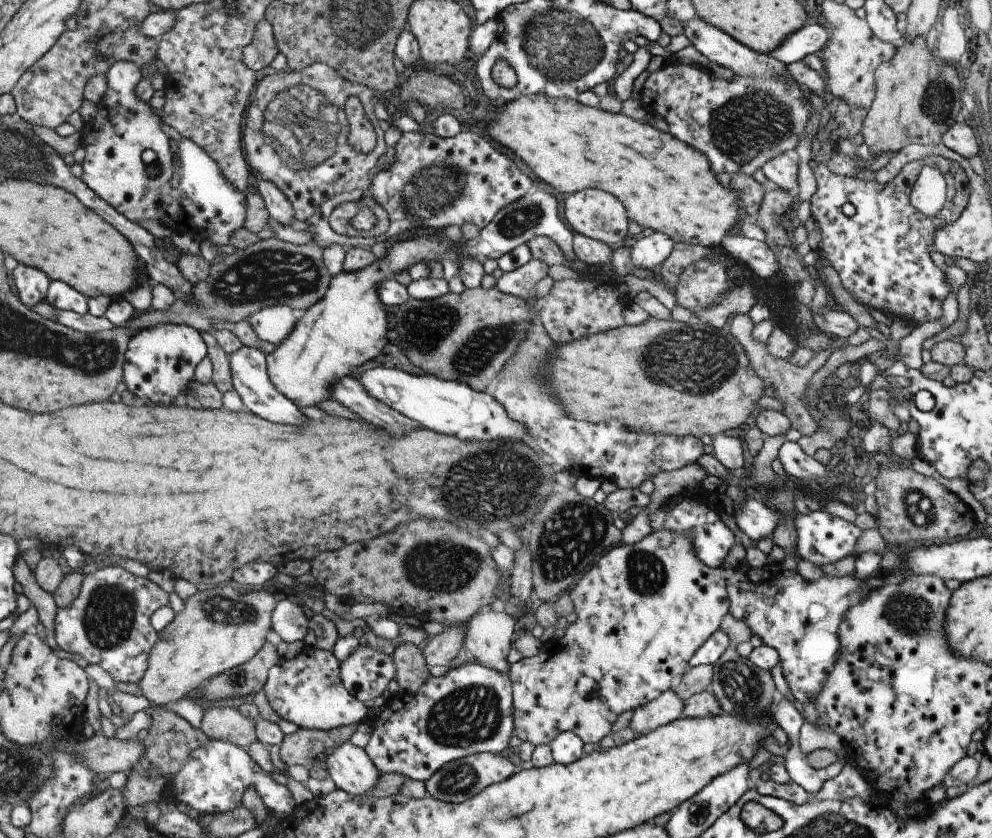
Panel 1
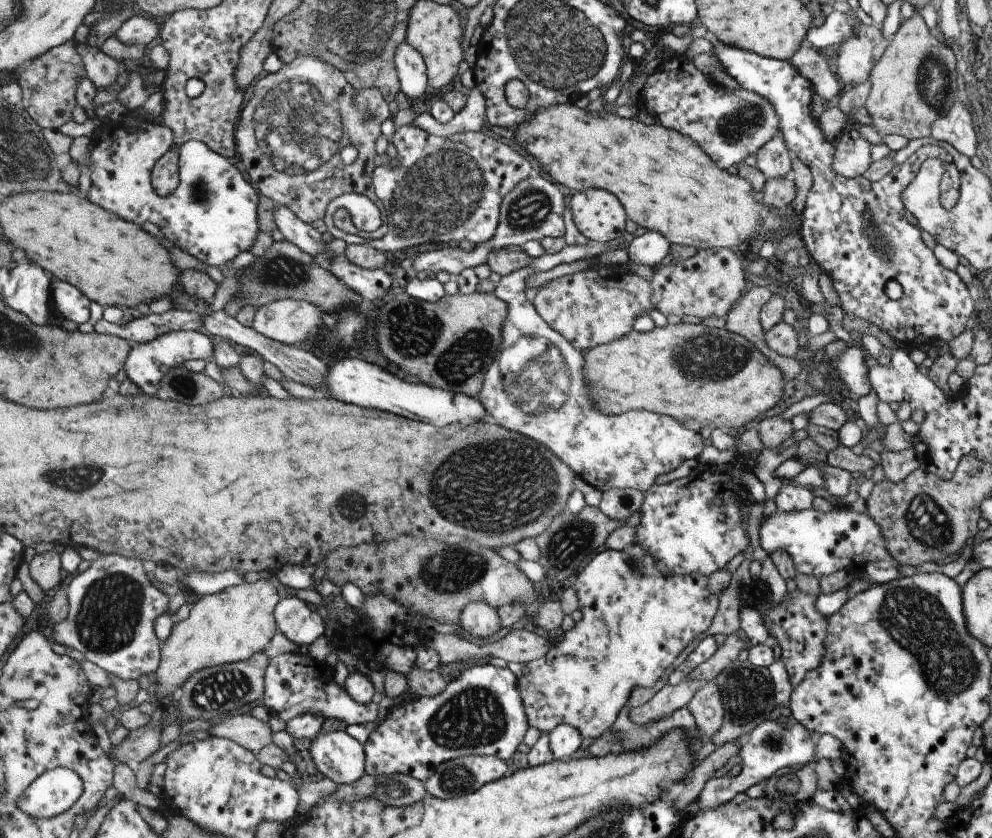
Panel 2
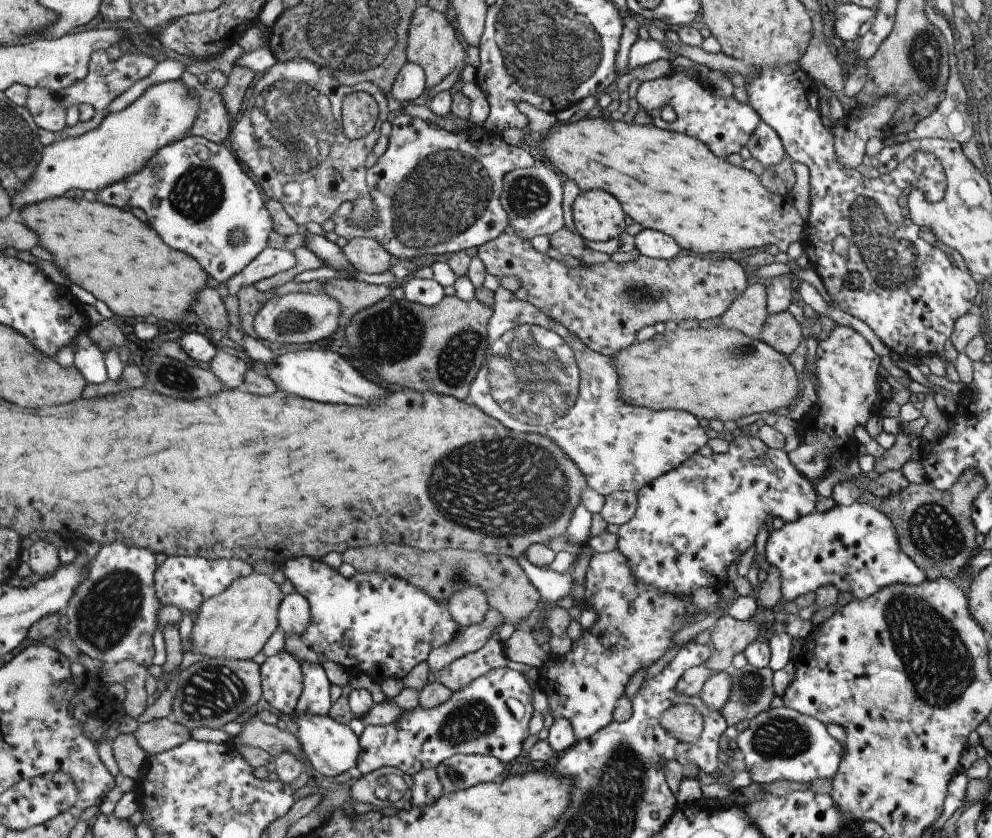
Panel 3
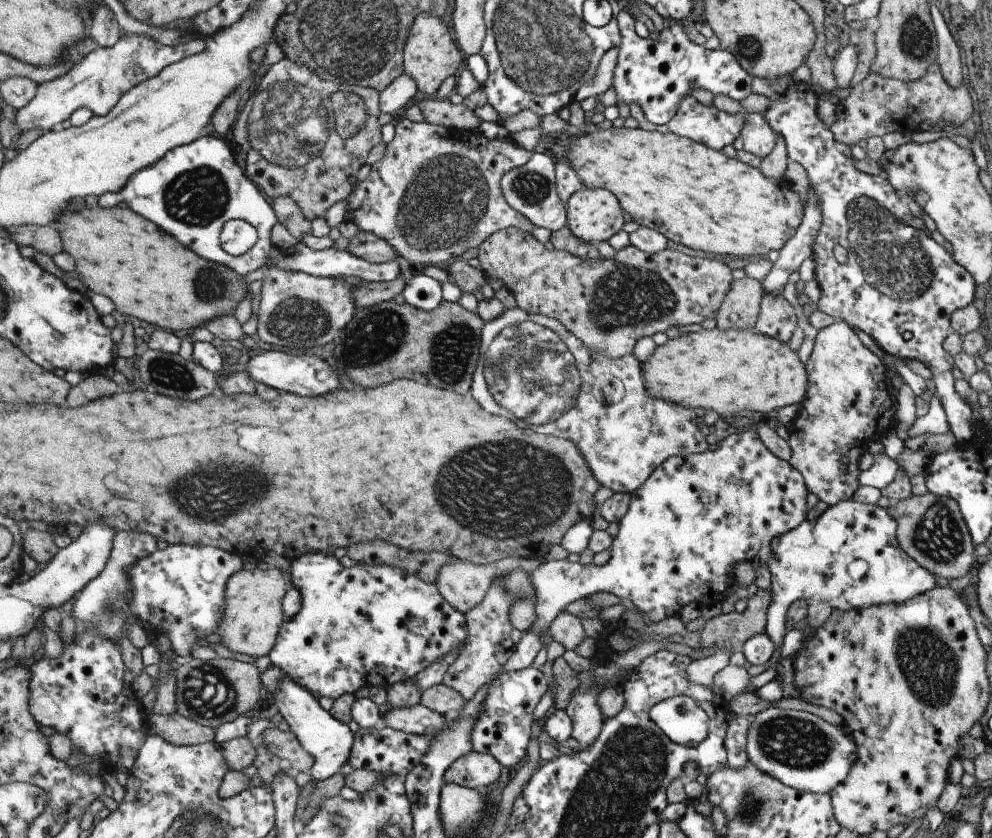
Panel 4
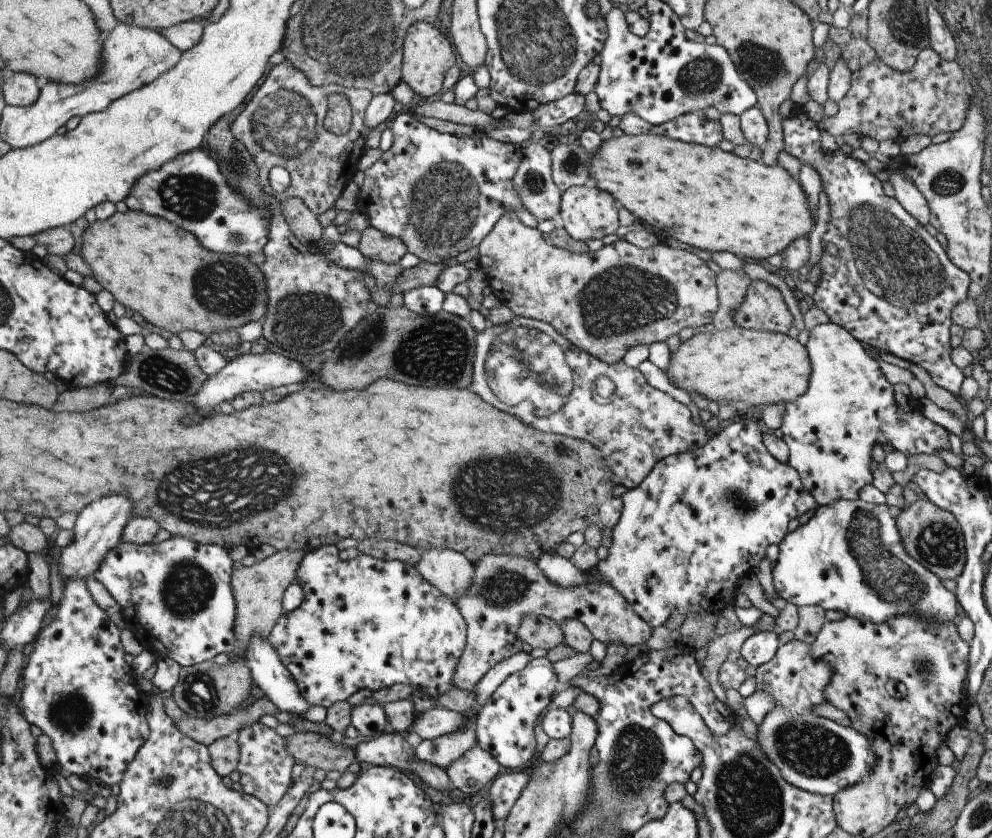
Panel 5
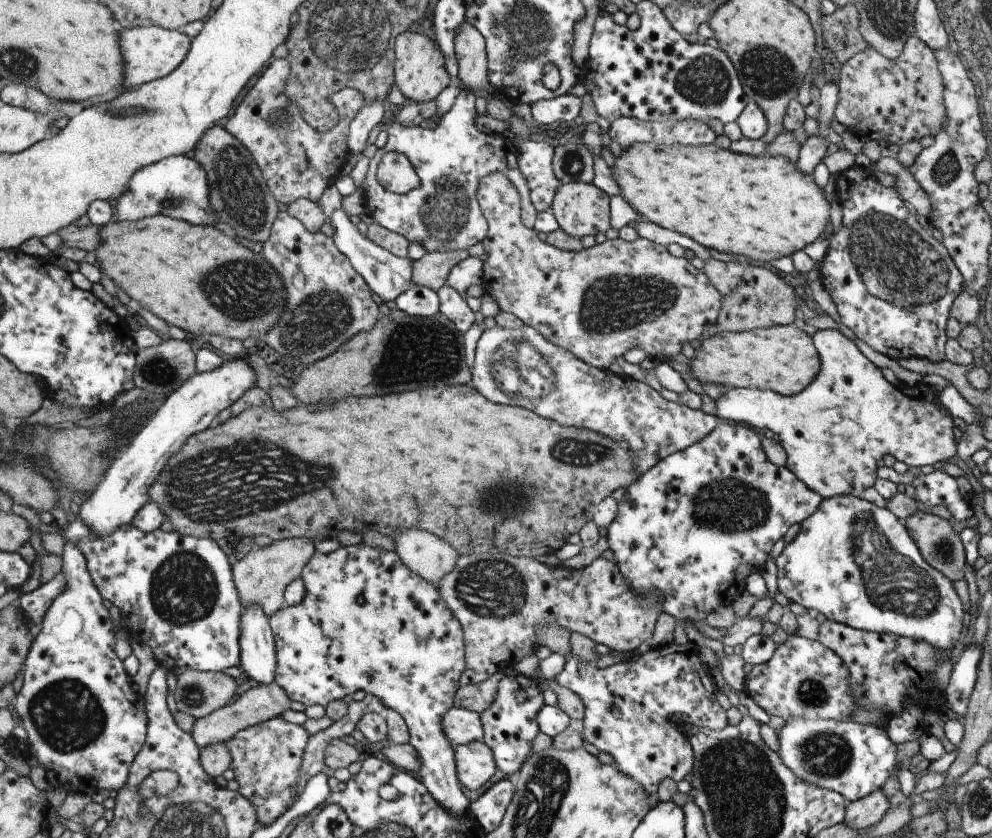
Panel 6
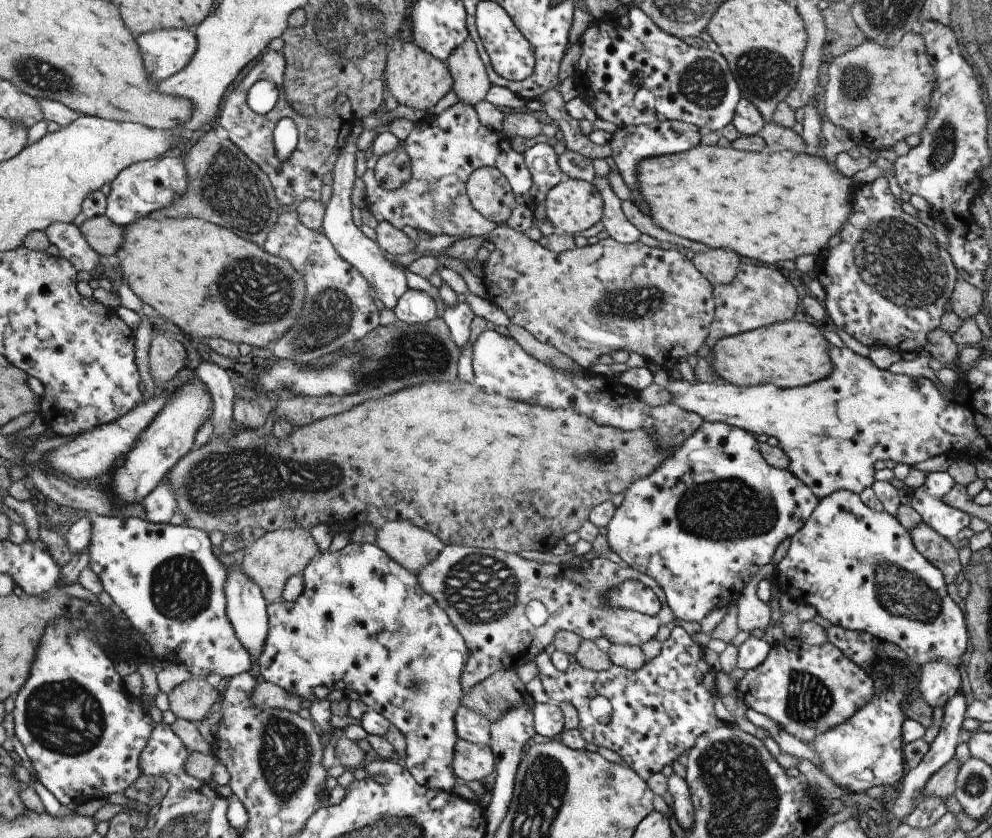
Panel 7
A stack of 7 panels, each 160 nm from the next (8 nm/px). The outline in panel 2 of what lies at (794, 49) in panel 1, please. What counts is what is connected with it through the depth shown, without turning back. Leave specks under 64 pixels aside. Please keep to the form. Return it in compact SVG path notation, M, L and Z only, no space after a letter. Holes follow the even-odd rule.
M850 10L846 12L829 11L822 24L811 27L805 33L803 45L813 47L816 51L831 44L839 44L852 33L859 21L852 16Z

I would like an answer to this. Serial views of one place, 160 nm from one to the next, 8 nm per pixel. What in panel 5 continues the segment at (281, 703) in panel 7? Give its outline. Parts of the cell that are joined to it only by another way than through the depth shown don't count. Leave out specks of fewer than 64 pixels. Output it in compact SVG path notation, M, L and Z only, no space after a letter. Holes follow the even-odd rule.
M265 696L256 700L246 709L237 709L231 714L221 715L212 719L193 717L186 714L181 720L175 722L185 735L195 739L197 742L212 745L221 737L228 737L233 732L241 732L245 727L249 727L263 716L263 714L273 715L279 711L273 701Z

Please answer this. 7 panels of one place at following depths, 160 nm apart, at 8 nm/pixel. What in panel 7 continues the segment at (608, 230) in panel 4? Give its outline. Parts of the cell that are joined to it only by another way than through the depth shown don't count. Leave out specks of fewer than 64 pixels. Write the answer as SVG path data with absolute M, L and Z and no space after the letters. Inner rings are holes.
M564 178L547 191L543 209L556 232L575 237L600 222L602 198L592 182Z

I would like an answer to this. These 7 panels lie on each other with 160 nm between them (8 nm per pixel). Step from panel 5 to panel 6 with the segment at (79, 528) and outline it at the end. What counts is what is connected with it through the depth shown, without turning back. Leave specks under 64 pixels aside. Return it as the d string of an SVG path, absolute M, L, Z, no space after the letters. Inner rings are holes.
M243 357L227 359L217 370L198 372L189 377L178 391L167 396L160 409L130 442L128 449L117 456L103 482L98 484L79 510L78 516L99 537L111 536L122 526L131 525L139 511L150 502L150 486L157 482L167 461L194 434L215 424L217 416L225 408L231 408L246 392L258 386L255 367Z

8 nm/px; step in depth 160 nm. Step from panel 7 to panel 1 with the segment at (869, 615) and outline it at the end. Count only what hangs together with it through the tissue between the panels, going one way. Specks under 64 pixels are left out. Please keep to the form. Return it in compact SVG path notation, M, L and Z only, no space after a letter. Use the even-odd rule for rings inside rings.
M752 497L741 502L733 514L737 528L755 543L762 537L771 536L778 525L778 513ZM823 510L810 512L807 516L792 515L796 528L796 551L801 559L823 566L840 561L850 554L861 531L853 523L831 516Z

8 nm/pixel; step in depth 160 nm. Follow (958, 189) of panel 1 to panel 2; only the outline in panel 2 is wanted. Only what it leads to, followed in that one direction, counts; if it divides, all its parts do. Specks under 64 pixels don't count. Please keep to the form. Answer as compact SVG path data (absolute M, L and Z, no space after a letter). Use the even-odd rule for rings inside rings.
M710 38L710 43L711 56L719 62L725 73L740 87L766 98L772 104L772 109L778 118L781 139L786 148L810 170L812 185L800 214L801 226L798 231L809 258L820 266L821 272L827 272L831 276L832 288L835 289L835 296L838 296L841 302L839 306L842 310L848 315L852 314L875 324L880 330L885 330L903 350L925 349L934 344L945 344L961 334L973 312L973 300L969 297L967 287L955 272L941 267L933 251L923 245L919 236L921 229L907 222L906 210L900 199L900 194L913 180L920 164L930 158L940 158L946 164L946 171L940 180L939 198L942 207L949 210L958 199L960 187L960 174L950 153L940 146L925 145L909 155L902 163L895 163L887 174L875 182L870 182L862 176L848 179L835 174L832 169L834 145L823 138L818 122L811 116L813 90L810 82L805 80L789 61L762 57L736 46L724 45L715 38ZM887 280L896 280L900 284L903 292L901 298L897 300L887 298L883 291Z

